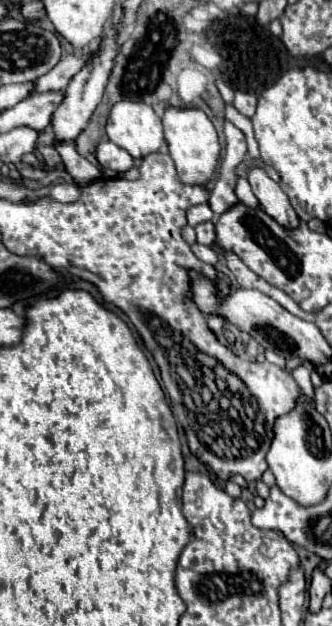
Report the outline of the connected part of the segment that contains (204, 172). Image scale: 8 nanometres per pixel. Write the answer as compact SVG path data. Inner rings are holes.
M170 106L164 116L164 134L166 134L166 144L170 150L170 156L176 164L176 172L184 184L200 184L204 186L214 178L216 166L218 166L218 156L220 156L220 144L218 144L218 134L208 120L204 112L198 108L174 108Z

